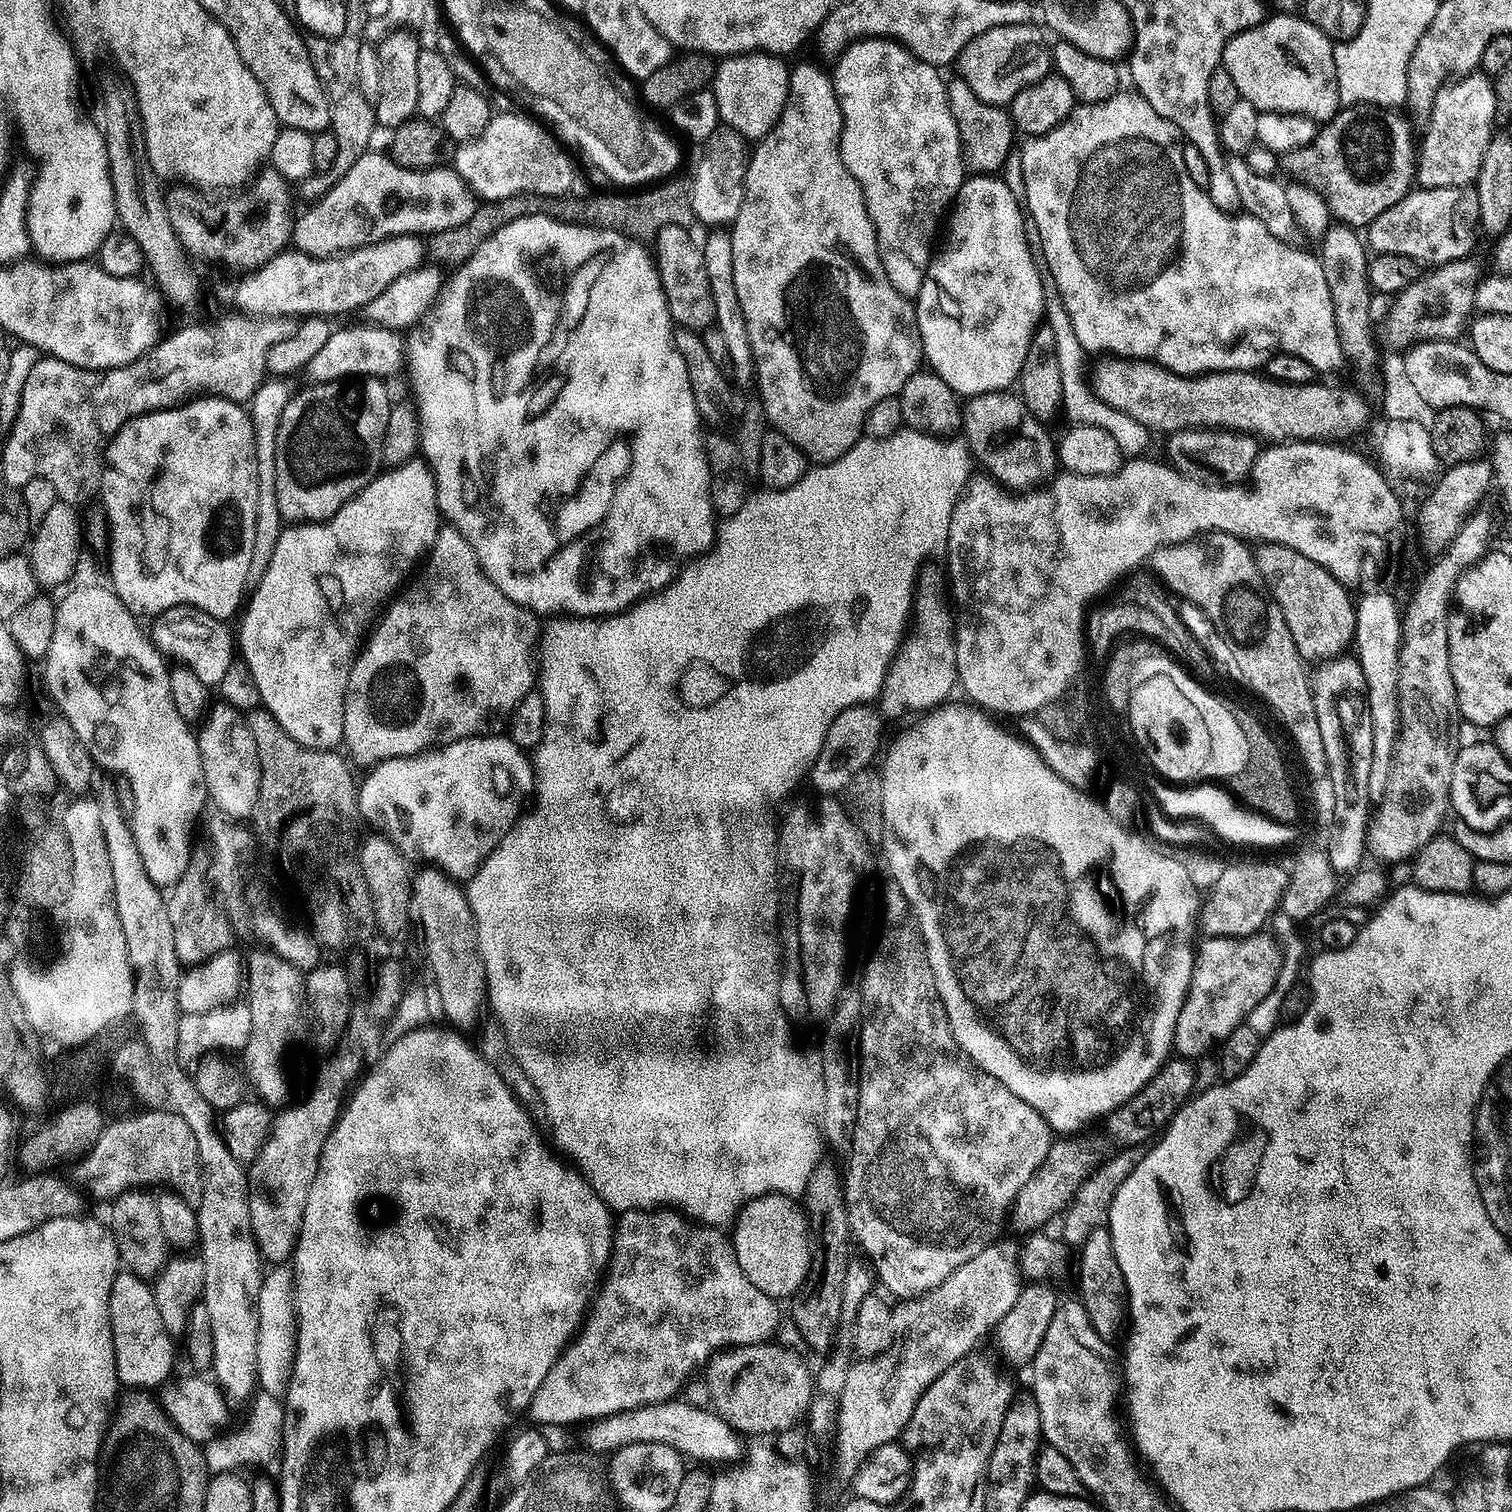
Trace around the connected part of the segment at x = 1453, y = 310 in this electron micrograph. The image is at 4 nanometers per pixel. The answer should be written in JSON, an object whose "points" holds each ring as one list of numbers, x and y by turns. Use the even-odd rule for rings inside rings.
{"points":[[1475,259,1452,260,1425,271,1420,279,1395,293,1394,308,1383,320,1384,340,1392,350,1408,350,1432,340,1455,341,1469,327,1476,303,1474,294,1482,279]]}

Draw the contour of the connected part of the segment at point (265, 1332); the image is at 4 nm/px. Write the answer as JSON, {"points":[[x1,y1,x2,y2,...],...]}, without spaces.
{"points":[[272,1266,265,1271,264,1281,258,1290,258,1354,256,1355,256,1379,259,1391,272,1392,283,1397,288,1390,288,1379,292,1376,292,1363,296,1357,296,1277,291,1267]]}

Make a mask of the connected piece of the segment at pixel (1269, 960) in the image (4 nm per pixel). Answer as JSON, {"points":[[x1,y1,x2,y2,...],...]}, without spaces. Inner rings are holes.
{"points":[[1270,932,1241,937,1205,937,1202,942,1194,952,1190,986,1182,1010,1179,1011,1172,1039,1173,1051,1181,1059,1196,1060,1211,1053,1208,1051,1217,1049,1238,1025,1245,1023,1252,1010,1273,990,1284,960,1281,943]]}

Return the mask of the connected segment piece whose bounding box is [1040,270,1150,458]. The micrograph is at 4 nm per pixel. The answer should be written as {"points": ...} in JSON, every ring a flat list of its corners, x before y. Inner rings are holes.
{"points":[[1044,270,1040,273,1040,280,1044,283,1044,316,1046,317,1046,327,1054,330,1056,335,1056,349,1058,350,1058,366,1062,374,1062,386,1064,387,1063,411,1068,412,1069,421,1079,422,1081,424,1093,424,1106,434,1114,437,1114,442,1118,442,1120,455,1124,458,1140,458,1145,455,1148,448,1148,439,1150,433,1146,426,1136,422,1134,418,1113,406,1108,406,1096,397,1089,383,1086,381,1086,374,1083,374,1081,365,1086,359,1086,353,1083,346,1078,342,1078,337,1074,335,1074,326,1070,322,1070,314,1066,314,1066,306,1058,294,1058,286,1054,286,1054,274]]}

